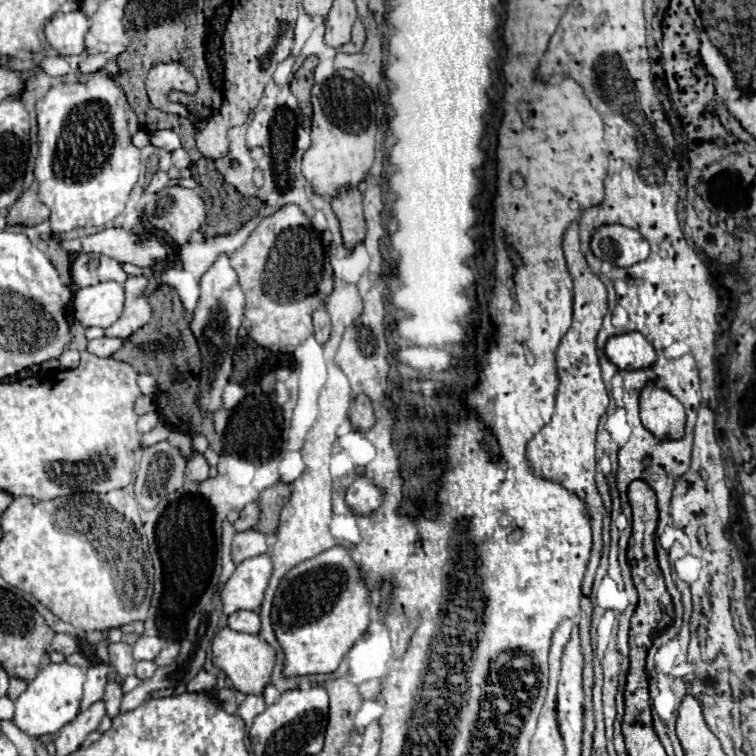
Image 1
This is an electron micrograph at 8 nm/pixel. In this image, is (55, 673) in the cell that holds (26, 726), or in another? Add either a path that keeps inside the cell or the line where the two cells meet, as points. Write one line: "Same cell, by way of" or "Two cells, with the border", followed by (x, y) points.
Same cell, by way of (50, 684)

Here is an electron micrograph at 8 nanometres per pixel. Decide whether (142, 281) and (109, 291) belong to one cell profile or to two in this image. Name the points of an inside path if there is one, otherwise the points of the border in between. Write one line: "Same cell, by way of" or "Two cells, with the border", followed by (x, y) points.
Two cells, with the border (105, 329), (112, 326), (112, 324), (115, 324), (117, 322), (117, 319), (120, 318), (122, 312), (124, 311), (125, 288), (123, 283)

